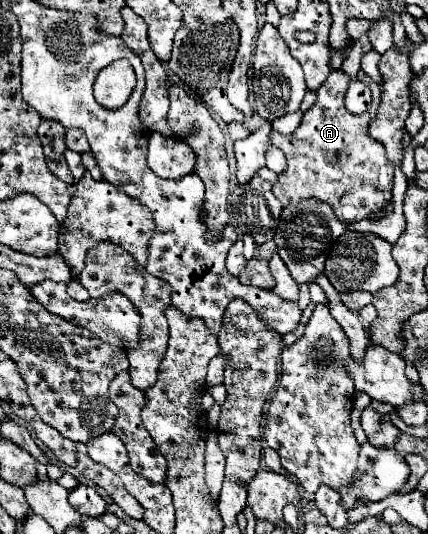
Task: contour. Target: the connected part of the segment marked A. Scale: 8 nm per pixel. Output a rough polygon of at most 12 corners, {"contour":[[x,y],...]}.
{"contour":[[330,68],[296,132],[272,130],[286,170],[284,206],[316,196],[340,222],[392,198],[392,162],[368,126],[350,114],[350,78]]}

